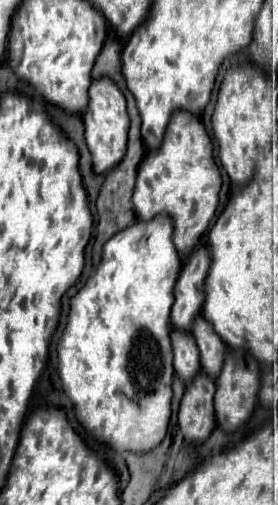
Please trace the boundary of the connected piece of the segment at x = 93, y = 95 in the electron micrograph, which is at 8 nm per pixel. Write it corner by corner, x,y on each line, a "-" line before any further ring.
100,76
94,78
88,90
88,106
82,114
84,118
84,126
86,126
86,144
88,150
92,152
92,162
94,162
94,172
104,174
110,168
114,168
126,150
126,136
128,136
128,114
126,114
126,100
122,96
122,92
118,90
118,86
108,78
108,76

